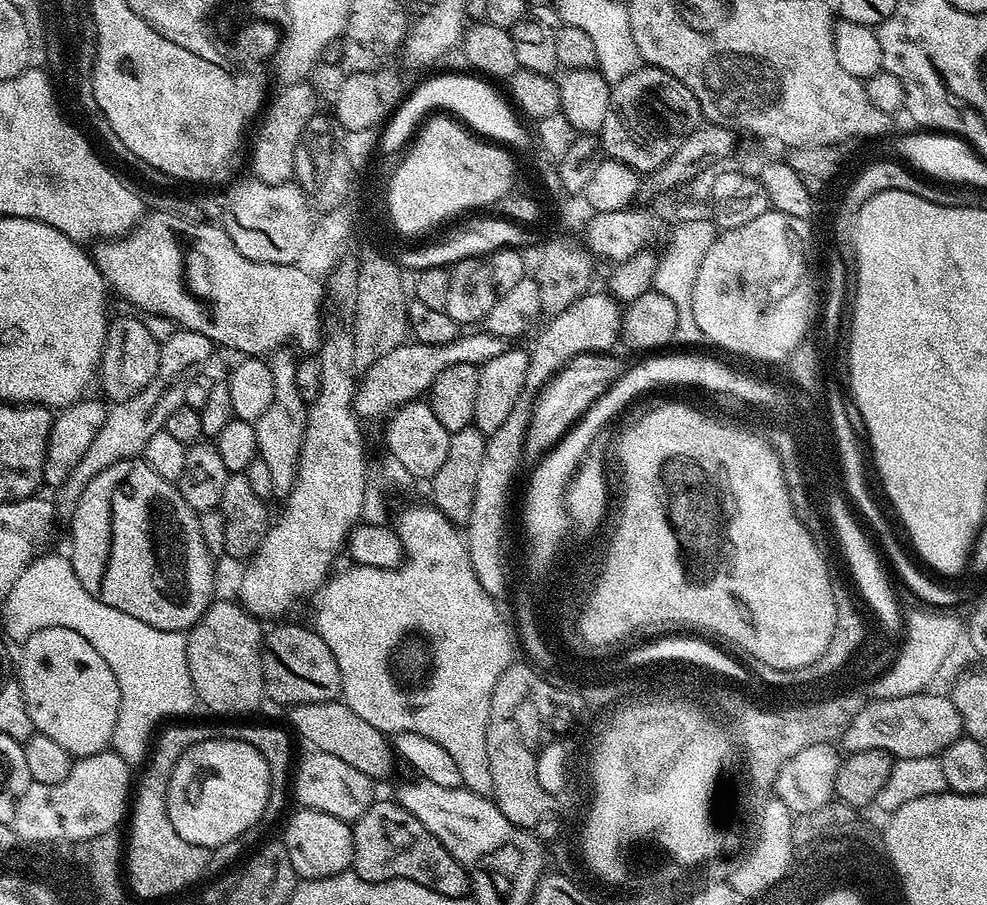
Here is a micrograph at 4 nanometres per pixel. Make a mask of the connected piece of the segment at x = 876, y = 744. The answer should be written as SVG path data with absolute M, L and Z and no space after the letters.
M930 690L906 692L896 698L867 703L851 720L849 726L840 737L840 746L845 753L861 752L862 750L886 750L895 759L924 758L939 755L944 748L963 735L963 720L958 714L951 697L944 694L932 694Z

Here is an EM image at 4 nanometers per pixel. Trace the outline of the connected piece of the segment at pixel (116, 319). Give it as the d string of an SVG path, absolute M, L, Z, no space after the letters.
M113 315L108 321L104 349L98 369L98 385L109 401L119 402L137 396L158 374L161 341L150 334L147 323L134 316Z

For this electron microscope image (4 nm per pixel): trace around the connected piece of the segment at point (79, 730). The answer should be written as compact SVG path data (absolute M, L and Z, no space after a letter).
M50 626L30 634L21 648L24 649L20 656L18 652L18 679L26 698L26 711L30 714L30 722L34 722L36 732L58 742L58 746L74 758L105 751L112 743L114 722L118 722L120 713L118 682L114 678L114 670L106 666L106 658L102 658L102 654L98 654L98 650L94 650L82 634L62 626Z

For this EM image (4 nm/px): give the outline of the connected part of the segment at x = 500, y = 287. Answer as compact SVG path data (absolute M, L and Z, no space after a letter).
M500 248L483 256L468 257L450 268L450 291L446 294L444 312L461 326L479 325L490 314L494 302L507 294L526 274L524 260L514 248Z

